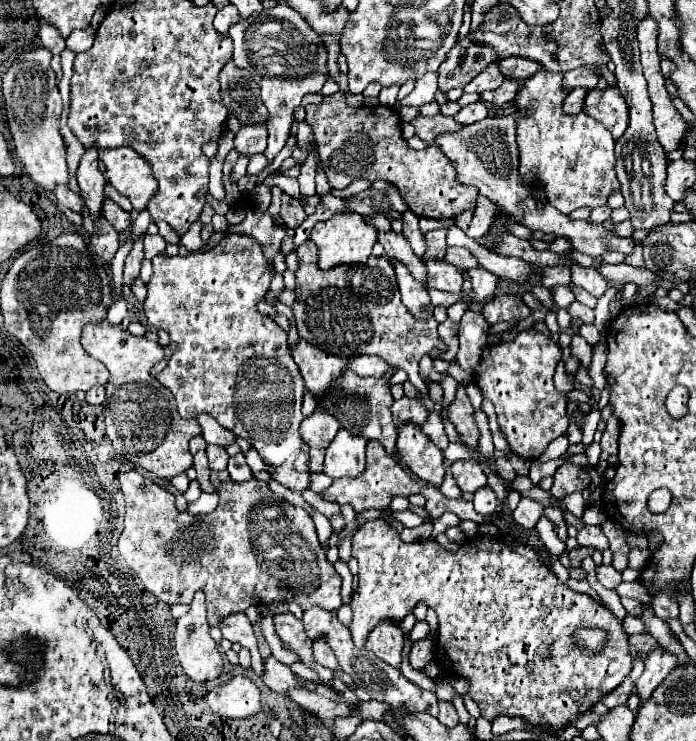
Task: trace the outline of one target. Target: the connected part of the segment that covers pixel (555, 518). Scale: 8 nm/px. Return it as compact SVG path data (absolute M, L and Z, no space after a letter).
M547 506L544 509L544 515L556 526L559 526L559 538L565 542L568 537L567 526L563 518L562 511L555 506Z

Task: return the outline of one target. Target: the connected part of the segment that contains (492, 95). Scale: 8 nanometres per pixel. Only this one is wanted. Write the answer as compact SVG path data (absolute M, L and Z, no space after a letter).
M505 79L499 89L495 89L495 91L485 91L485 93L481 95L481 101L493 103L493 105L505 105L505 103L511 103L511 101L513 101L517 89L519 89L519 83L517 83L517 81Z

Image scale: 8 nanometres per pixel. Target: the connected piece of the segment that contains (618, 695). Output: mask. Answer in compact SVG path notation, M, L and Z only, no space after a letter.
M627 679L627 681L623 681L615 691L611 691L609 695L605 695L605 697L601 699L601 703L605 703L609 709L613 709L613 707L617 707L617 705L625 705L627 699L629 699L629 695L631 695L631 691L633 691L633 687L635 687L635 683L633 683L631 679Z

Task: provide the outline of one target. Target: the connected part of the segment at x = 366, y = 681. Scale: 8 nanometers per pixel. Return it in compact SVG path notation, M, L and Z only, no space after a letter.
M307 609L303 611L303 625L305 625L305 633L311 641L321 639L321 635L325 637L325 641L329 643L329 647L333 649L341 669L353 679L353 683L357 687L361 687L363 691L367 691L371 695L371 699L377 701L385 701L391 705L391 711L399 717L405 717L407 713L417 713L417 711L425 711L429 715L437 715L439 707L437 707L437 697L429 691L423 691L421 687L409 683L399 669L379 661L371 651L367 651L365 647L359 649L355 647L355 643L351 641L351 631L339 623L337 613L335 611L327 611L327 609Z

